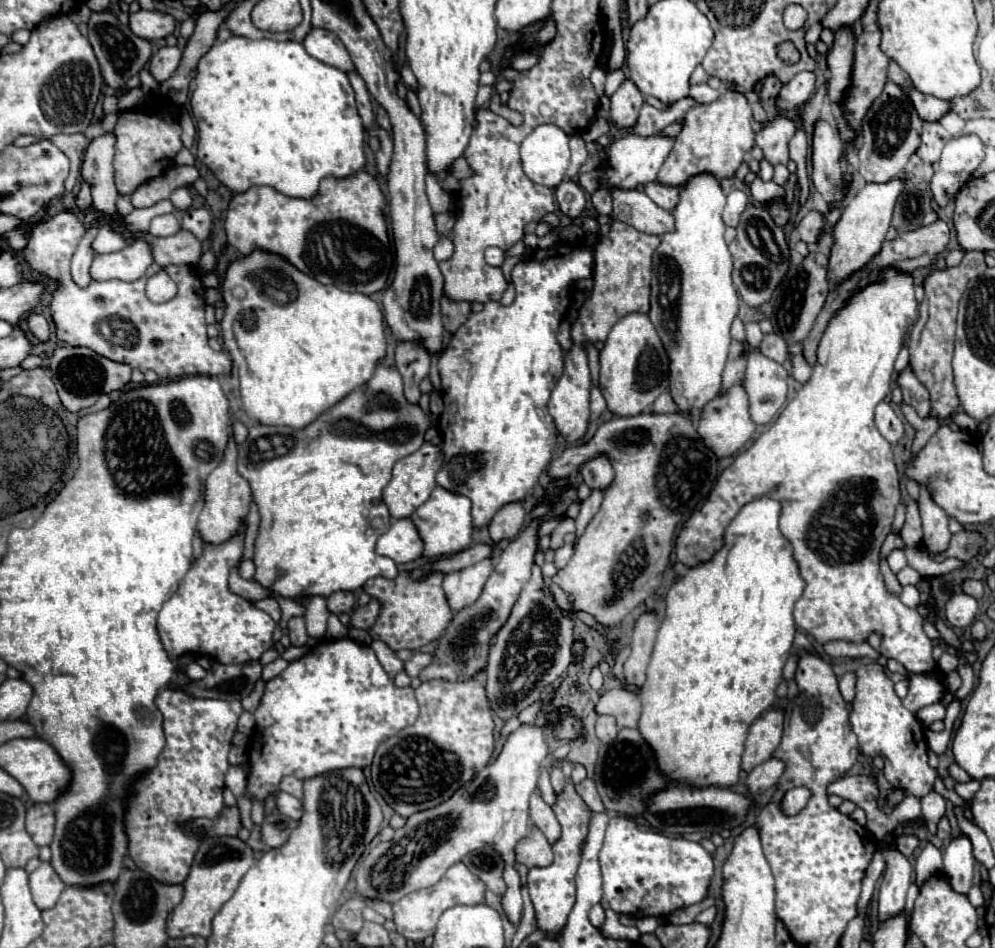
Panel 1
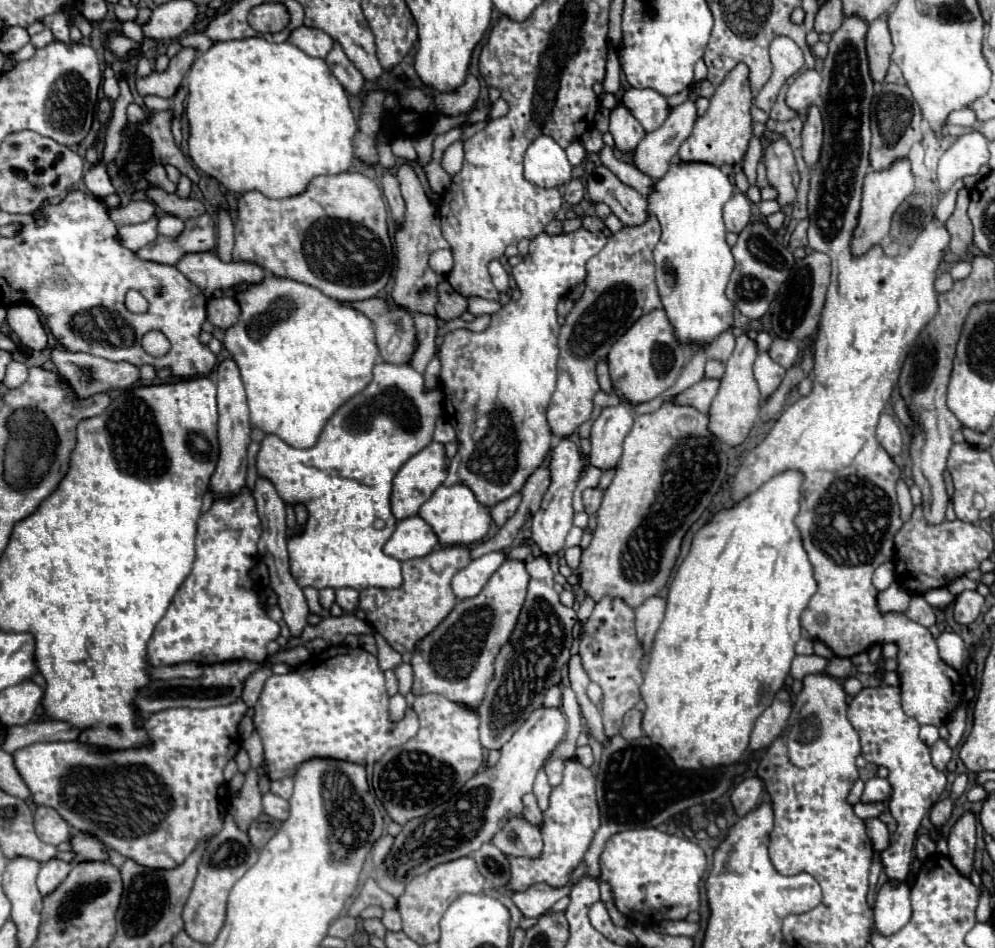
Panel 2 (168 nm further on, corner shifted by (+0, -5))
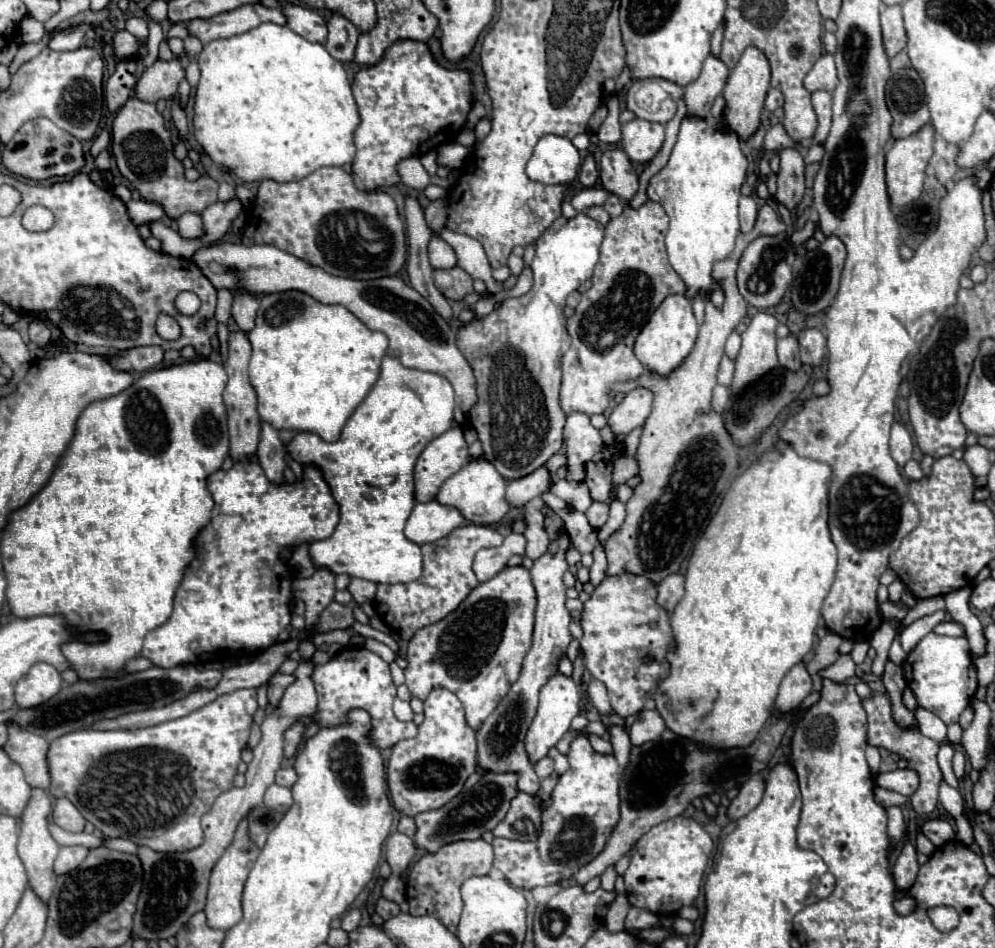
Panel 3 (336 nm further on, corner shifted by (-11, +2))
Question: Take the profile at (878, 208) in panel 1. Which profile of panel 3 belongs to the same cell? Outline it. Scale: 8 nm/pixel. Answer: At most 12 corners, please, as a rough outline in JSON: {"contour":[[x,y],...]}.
{"contour":[[926,125],[886,151],[892,207],[920,197],[932,157]]}

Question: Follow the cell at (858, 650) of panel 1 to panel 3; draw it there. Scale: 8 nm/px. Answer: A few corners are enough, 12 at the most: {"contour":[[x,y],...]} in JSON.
{"contour":[[946,611],[916,619],[908,625],[900,643],[908,653],[926,633],[946,617]]}

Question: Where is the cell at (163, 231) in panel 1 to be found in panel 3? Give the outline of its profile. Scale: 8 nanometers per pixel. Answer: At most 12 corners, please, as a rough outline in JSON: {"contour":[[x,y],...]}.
{"contour":[[196,213],[178,217],[182,237],[200,237],[202,219]]}

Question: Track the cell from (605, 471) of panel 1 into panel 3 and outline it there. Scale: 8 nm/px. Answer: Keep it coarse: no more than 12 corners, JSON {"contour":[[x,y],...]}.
{"contour":[[630,391],[608,417],[614,441],[622,443],[644,425],[652,393]]}

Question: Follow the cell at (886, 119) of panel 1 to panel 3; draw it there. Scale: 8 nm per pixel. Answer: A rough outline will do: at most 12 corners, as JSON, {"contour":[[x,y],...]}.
{"contour":[[914,69],[886,85],[892,137],[930,123],[924,83]]}

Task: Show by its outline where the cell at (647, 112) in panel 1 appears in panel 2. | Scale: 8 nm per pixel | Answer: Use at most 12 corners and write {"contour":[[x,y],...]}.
{"contour":[[629,88],[621,104],[647,132],[667,118],[667,100],[651,88]]}

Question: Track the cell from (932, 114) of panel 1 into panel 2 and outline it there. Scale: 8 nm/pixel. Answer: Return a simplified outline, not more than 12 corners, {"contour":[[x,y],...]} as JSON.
{"contour":[[971,108],[953,112],[947,124],[975,128],[979,124]]}

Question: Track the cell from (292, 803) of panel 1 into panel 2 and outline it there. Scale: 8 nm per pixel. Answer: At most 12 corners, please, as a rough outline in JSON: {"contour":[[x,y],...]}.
{"contour":[[263,794],[263,810],[277,820],[289,816],[289,802]]}

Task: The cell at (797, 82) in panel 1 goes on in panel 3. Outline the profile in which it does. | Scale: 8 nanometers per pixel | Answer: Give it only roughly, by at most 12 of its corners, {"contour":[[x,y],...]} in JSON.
{"contour":[[824,53],[804,77],[804,87],[834,91],[834,57]]}

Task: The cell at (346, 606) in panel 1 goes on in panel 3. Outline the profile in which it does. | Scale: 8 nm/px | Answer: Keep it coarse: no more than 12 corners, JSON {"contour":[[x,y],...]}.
{"contour":[[352,579],[348,591],[358,605],[372,603],[376,583]]}

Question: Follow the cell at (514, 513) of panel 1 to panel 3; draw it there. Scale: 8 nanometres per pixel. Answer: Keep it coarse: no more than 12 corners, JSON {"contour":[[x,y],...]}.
{"contour":[[542,467],[518,481],[510,481],[506,501],[522,509],[548,489]]}

